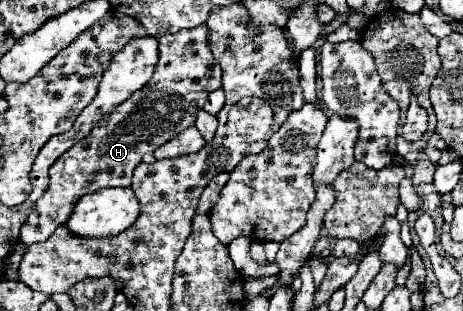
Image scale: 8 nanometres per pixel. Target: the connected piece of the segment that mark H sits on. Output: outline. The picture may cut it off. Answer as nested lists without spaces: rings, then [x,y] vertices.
[[[206,23],[194,29],[182,29],[174,35],[164,35],[160,39],[160,57],[150,83],[120,103],[106,119],[100,119],[88,137],[80,139],[50,167],[50,185],[22,225],[20,241],[24,245],[46,241],[58,225],[68,221],[72,207],[86,193],[102,187],[128,187],[132,171],[142,157],[154,153],[180,131],[192,127],[206,97],[220,87],[222,71],[208,47]]]

